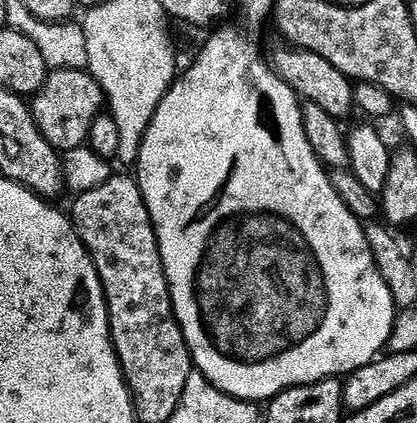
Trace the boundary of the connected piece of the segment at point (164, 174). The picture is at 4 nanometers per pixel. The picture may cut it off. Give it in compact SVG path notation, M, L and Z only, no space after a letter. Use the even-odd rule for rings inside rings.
M232 26L219 30L212 32L217 34L212 34L205 40L204 47L201 48L196 63L189 68L188 74L181 73L158 104L141 145L140 160L135 163L134 174L152 217L152 227L156 230L162 264L172 293L172 307L176 319L180 321L188 351L192 353L195 369L205 374L222 392L260 404L275 398L290 386L305 386L323 378L347 376L354 373L359 366L370 364L380 357L391 341L398 307L388 294L386 280L380 278L378 268L374 264L374 256L366 244L364 226L356 224L353 230L346 231L336 242L335 212L308 210L315 204L316 198L331 199L334 195L334 184L330 180L329 171L320 159L316 158L307 139L302 102L296 91L290 88L290 84L286 84L286 80L280 78L266 61L266 54L246 35L239 34ZM220 198L244 199L241 202L223 202Z

